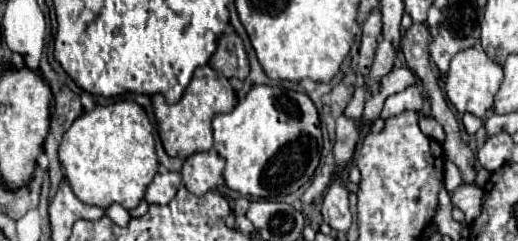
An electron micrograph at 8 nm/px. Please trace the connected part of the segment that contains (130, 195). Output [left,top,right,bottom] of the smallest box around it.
[59,100,159,210]

